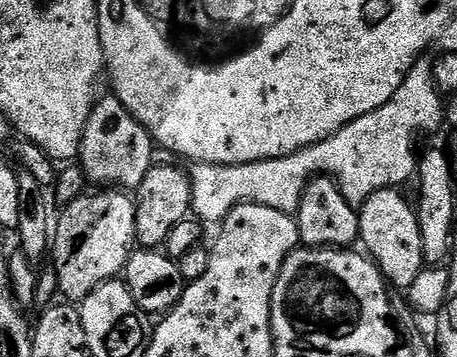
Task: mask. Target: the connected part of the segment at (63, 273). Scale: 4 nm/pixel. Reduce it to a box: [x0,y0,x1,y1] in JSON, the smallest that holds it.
[49,187,135,302]

